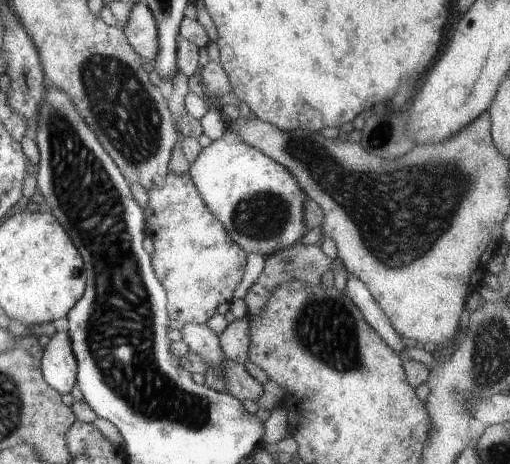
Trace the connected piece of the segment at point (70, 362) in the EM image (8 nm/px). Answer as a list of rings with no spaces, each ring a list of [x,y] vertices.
[[[66,330],[55,332],[43,348],[40,368],[45,383],[57,393],[69,393],[76,382],[76,361]]]

